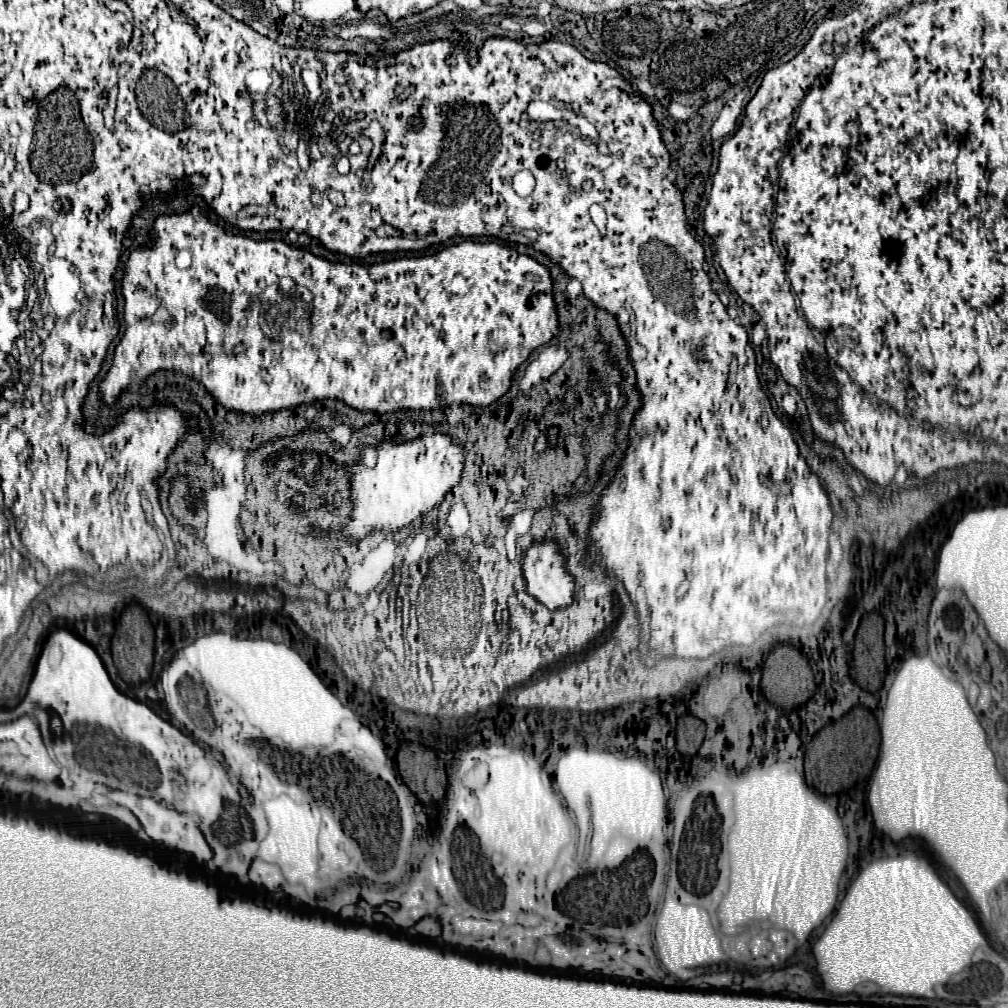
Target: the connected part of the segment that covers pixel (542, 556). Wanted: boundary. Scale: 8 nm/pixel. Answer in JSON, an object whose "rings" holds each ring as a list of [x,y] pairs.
{"rings":[[[532,542],[522,556],[522,578],[526,580],[526,592],[548,610],[568,606],[574,600],[574,578],[564,570],[564,556],[556,542]]]}

